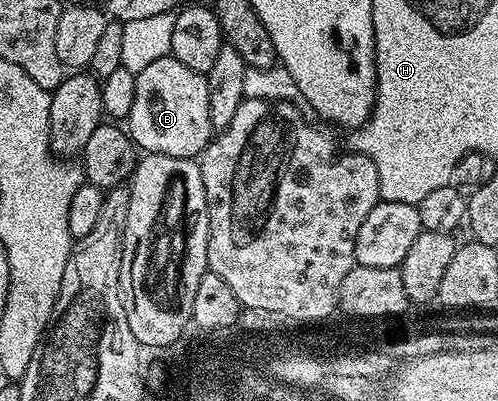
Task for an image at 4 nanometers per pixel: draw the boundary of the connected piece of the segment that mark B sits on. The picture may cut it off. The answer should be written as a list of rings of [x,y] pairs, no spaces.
[[[171,56],[154,60],[136,75],[134,108],[128,113],[126,129],[137,147],[150,154],[190,159],[203,154],[214,137],[207,77]]]

